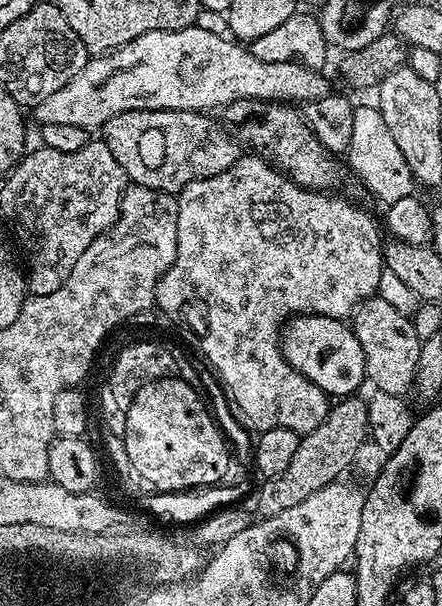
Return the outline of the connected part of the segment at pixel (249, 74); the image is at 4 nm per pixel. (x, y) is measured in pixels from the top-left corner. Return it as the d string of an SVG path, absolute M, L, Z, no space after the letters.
M193 24L187 29L177 31L149 31L125 43L120 49L92 56L87 66L77 75L73 75L73 79L69 79L69 83L65 83L61 91L56 91L54 95L49 95L49 99L41 99L41 103L34 105L33 113L40 126L66 123L88 131L99 131L109 119L134 109L212 111L218 105L231 107L240 101L306 103L324 97L329 92L329 85L323 75L320 70L299 65L296 61L264 63L251 53L246 44L228 39L224 35L213 35L213 31L201 31L201 27Z

